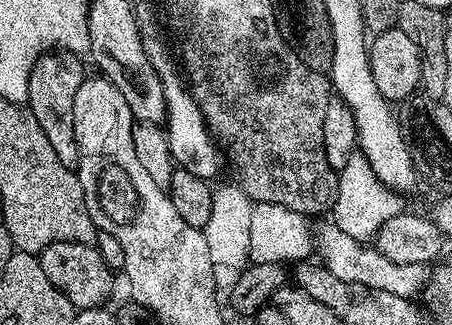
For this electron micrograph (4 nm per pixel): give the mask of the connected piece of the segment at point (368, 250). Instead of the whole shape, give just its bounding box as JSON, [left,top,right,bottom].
[313,221,427,300]

